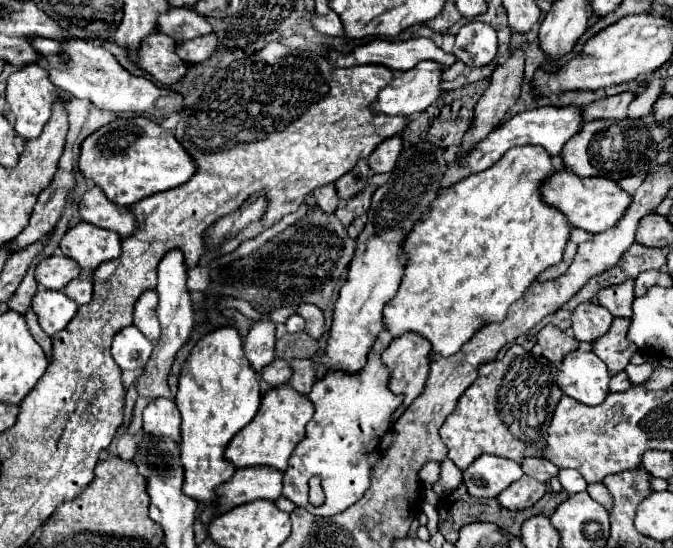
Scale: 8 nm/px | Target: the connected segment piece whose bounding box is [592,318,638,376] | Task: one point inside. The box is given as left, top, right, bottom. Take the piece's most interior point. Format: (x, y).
(614, 348)

